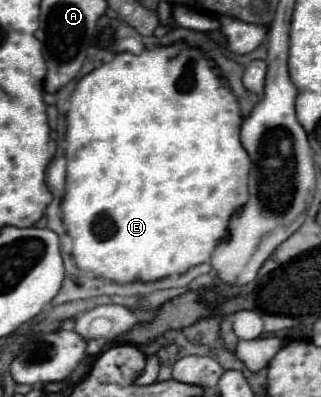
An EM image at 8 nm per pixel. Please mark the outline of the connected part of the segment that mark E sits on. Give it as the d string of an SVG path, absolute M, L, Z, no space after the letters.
M183 42L173 46L143 50L141 54L117 54L111 62L99 66L97 70L83 76L71 96L71 106L67 114L67 184L65 196L61 202L63 222L67 234L73 240L73 260L81 270L93 272L97 278L105 278L117 284L129 282L155 282L169 278L173 274L185 274L193 266L199 266L211 258L211 252L217 244L229 238L229 220L241 210L248 201L248 177L251 170L251 159L239 142L241 112L235 94L219 84L217 74L207 64L207 58L197 48L187 48Z

